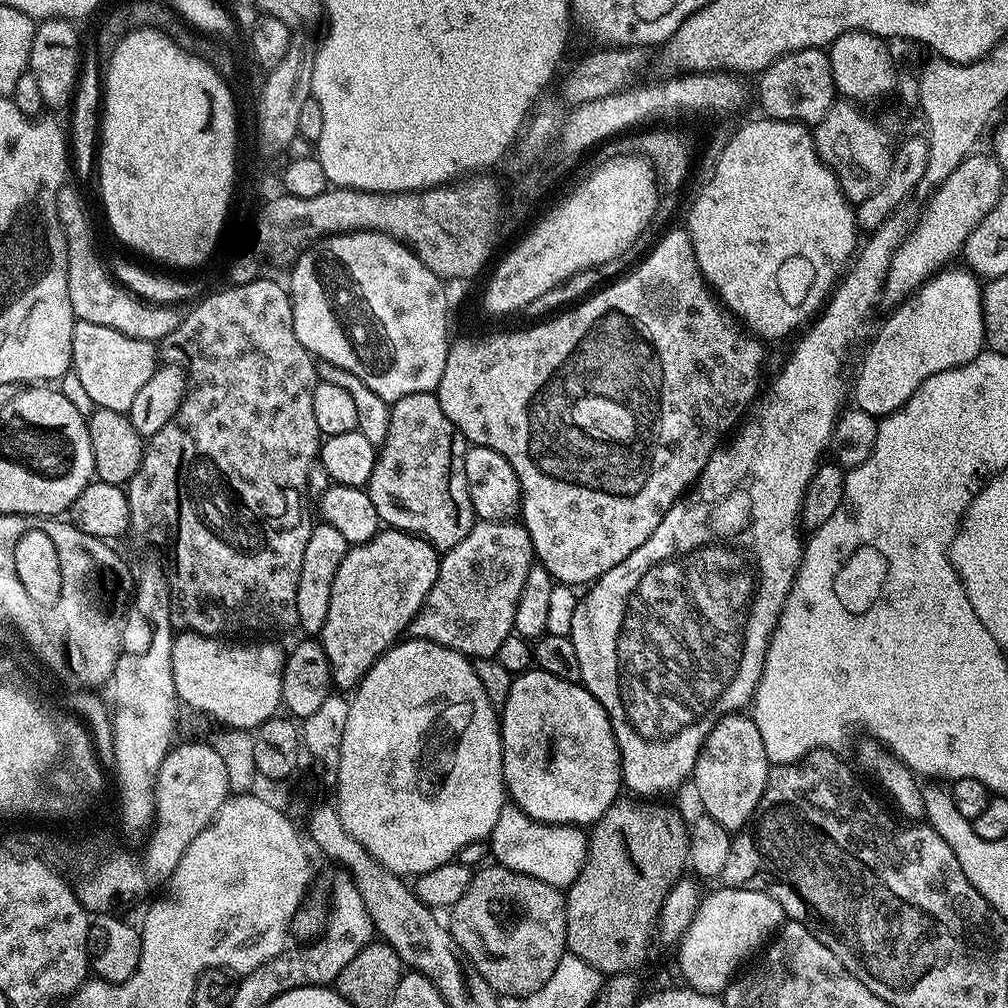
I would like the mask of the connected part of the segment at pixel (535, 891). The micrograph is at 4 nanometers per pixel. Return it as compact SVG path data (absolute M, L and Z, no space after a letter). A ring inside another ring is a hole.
M499 866L488 867L481 867L473 875L466 894L462 894L462 898L458 898L458 902L452 905L450 909L450 915L452 915L450 931L452 937L458 942L458 946L466 954L468 961L476 967L478 974L482 974L482 978L486 978L486 982L490 982L490 986L497 994L500 996L529 996L534 994L534 990L542 990L542 986L546 986L546 982L550 982L550 974L554 974L554 970L558 970L558 962L566 955L568 943L566 942L566 910L564 909L565 893L561 889L550 886L533 876L527 876L521 872Z

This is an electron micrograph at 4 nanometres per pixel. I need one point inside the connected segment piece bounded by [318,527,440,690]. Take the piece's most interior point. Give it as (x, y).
(381, 584)

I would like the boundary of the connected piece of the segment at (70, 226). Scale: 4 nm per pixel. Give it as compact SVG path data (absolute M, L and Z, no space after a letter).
M71 186L61 188L56 199L56 209L66 238L66 270L68 271L68 289L70 306L77 320L94 322L94 326L110 326L130 338L159 342L166 334L173 332L181 322L182 316L175 307L147 303L133 295L113 279L113 273L100 261L96 253L96 236L92 233L92 224L88 221L88 212L84 209L84 200Z

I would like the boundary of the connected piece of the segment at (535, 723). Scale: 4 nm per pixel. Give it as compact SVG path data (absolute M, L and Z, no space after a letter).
M529 670L519 673L513 679L512 685L510 686L510 694L502 706L502 715L499 717L499 721L504 786L511 803L515 804L517 808L522 809L529 818L537 820L539 824L591 826L596 823L598 818L602 818L602 814L606 814L606 810L612 804L617 803L619 796L616 795L622 792L618 742L614 738L614 730L610 726L610 718L606 714L606 710L602 710L602 706L594 698L594 694L590 694L584 688L583 684L562 681L554 677L553 674L541 670Z

